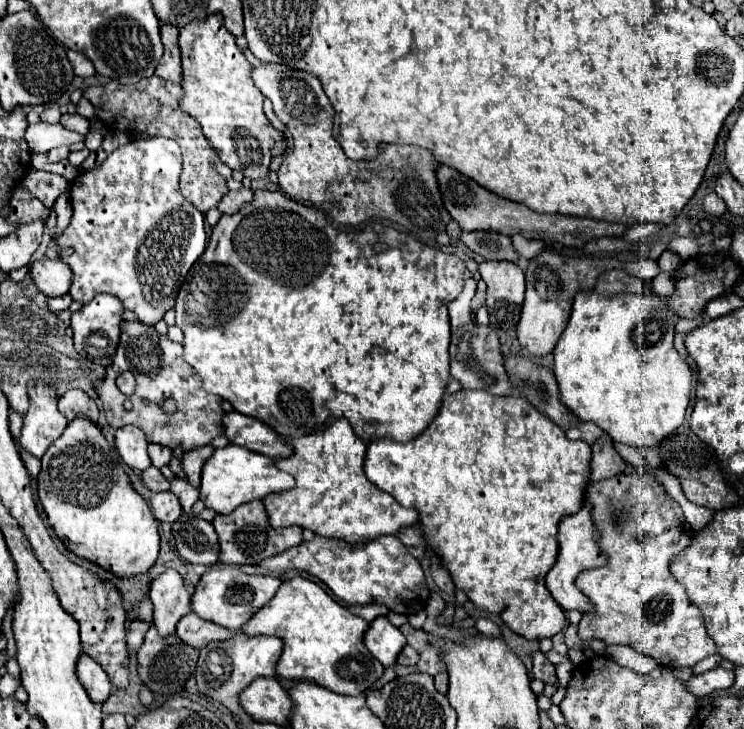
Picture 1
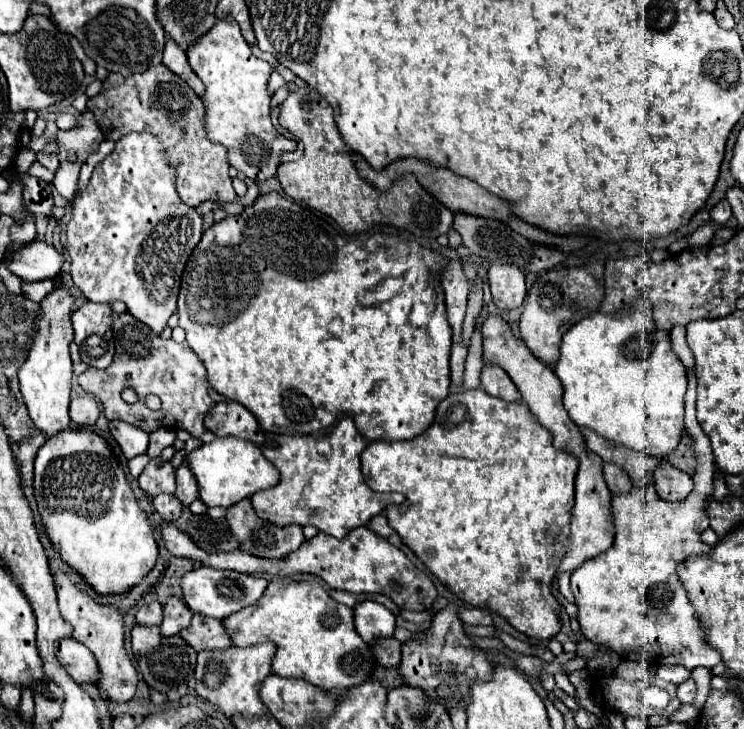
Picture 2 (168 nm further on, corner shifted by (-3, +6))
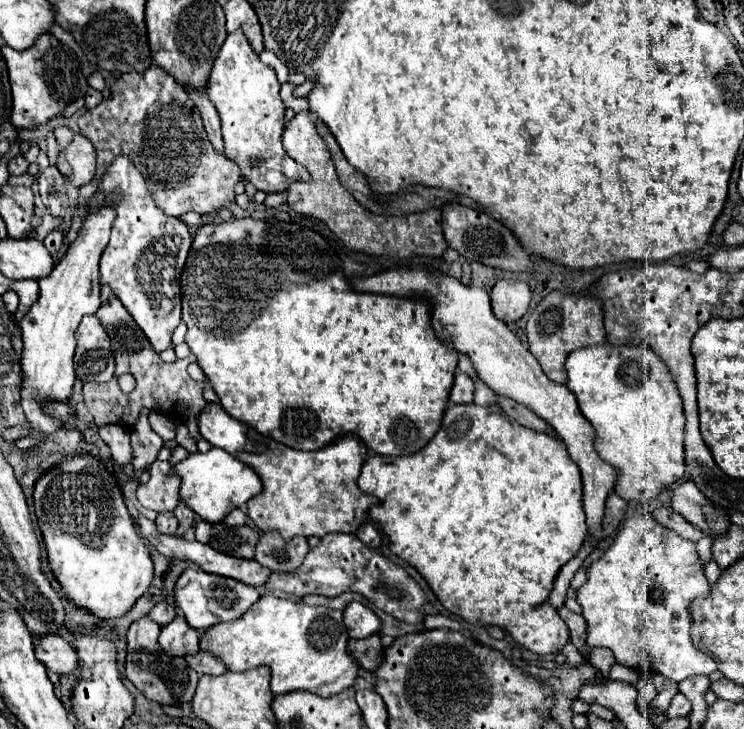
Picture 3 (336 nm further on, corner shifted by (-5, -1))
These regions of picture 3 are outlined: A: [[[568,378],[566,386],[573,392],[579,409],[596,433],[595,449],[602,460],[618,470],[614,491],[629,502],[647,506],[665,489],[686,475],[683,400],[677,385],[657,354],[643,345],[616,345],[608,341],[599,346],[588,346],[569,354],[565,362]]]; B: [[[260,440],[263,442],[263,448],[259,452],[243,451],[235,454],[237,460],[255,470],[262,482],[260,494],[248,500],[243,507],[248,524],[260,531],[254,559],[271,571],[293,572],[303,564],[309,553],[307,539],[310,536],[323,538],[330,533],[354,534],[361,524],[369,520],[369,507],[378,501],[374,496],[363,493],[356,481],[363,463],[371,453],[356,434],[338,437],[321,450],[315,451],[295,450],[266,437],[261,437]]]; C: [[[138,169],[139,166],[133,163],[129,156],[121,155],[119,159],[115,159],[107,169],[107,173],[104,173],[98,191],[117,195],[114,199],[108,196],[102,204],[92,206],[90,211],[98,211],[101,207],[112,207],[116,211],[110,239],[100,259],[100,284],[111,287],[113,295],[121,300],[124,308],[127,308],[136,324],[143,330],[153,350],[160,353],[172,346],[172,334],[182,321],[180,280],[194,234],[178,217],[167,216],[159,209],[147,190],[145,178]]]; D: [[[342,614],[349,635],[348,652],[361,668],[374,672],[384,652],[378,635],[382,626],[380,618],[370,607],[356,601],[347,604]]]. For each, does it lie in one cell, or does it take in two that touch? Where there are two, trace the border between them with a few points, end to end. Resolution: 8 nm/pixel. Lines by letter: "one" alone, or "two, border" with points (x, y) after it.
A: one
B: two, border (260, 532), (273, 530), (287, 540), (296, 536), (308, 538)
C: one
D: two, border (377, 634), (363, 637), (349, 639)

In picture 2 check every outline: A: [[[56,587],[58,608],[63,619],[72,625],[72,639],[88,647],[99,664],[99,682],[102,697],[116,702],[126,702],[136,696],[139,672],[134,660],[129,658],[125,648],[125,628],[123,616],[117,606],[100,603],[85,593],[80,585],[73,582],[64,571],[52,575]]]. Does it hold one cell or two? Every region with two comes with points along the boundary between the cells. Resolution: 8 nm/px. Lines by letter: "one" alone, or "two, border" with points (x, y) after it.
A: one

